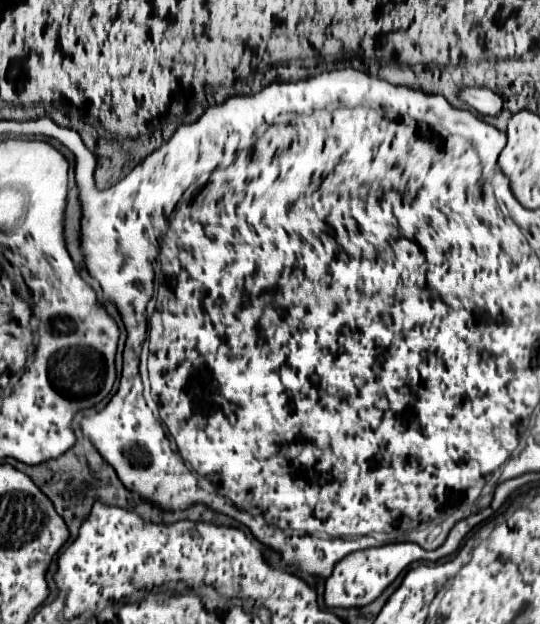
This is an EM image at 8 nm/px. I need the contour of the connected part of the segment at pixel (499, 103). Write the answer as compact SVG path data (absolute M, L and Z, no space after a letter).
M467 87L461 91L461 99L473 107L475 111L479 111L481 115L499 115L501 107L503 107L503 99L501 95L483 89L483 87Z

